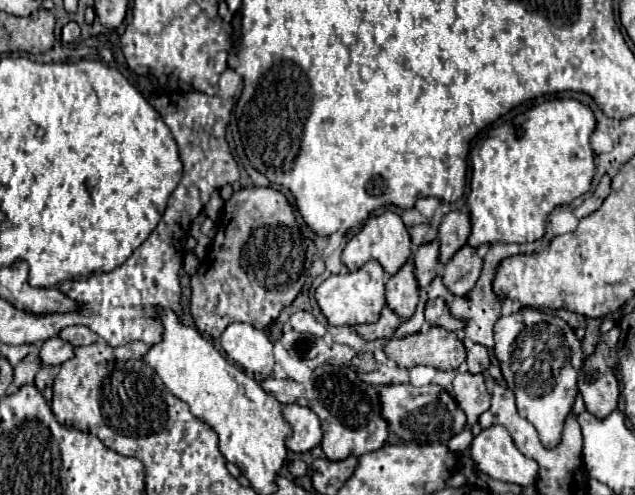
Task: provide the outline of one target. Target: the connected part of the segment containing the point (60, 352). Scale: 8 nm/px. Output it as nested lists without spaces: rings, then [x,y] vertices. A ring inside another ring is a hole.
[[[51,337],[41,343],[39,357],[43,365],[61,365],[63,361],[73,357],[73,347],[67,341],[61,341],[59,337]]]

